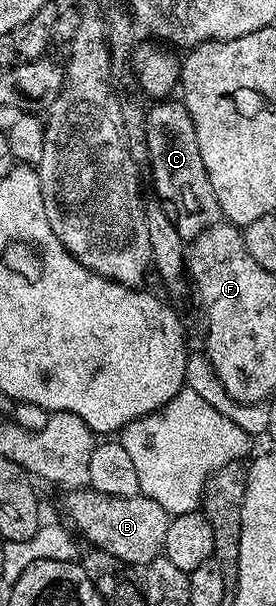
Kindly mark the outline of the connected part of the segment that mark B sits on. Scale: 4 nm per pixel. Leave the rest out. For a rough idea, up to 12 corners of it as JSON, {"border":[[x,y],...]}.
{"border":[[67,491],[69,523],[126,566],[163,555],[172,519],[145,494]]}

